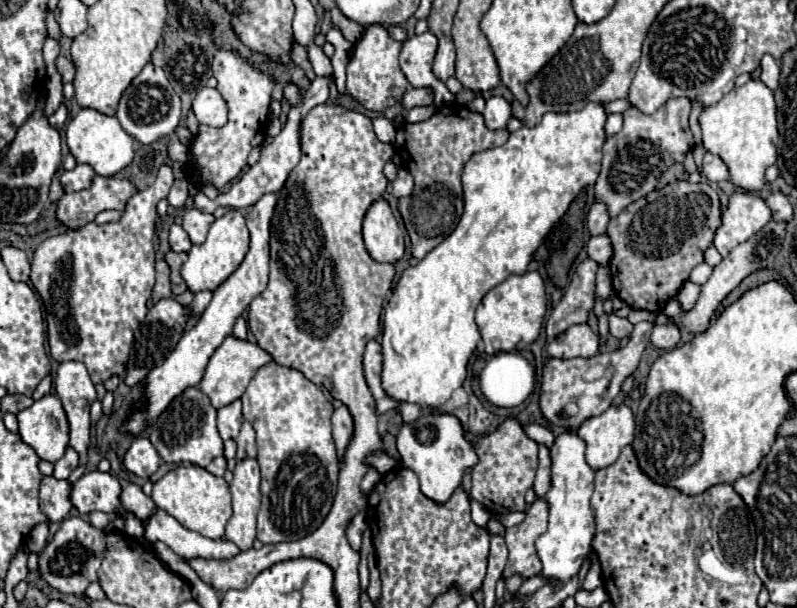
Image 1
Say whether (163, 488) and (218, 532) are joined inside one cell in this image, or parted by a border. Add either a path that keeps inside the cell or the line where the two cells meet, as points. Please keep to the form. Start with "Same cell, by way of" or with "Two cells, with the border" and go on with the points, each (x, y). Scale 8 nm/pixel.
Same cell, by way of (177, 499), (201, 521), (212, 526)

